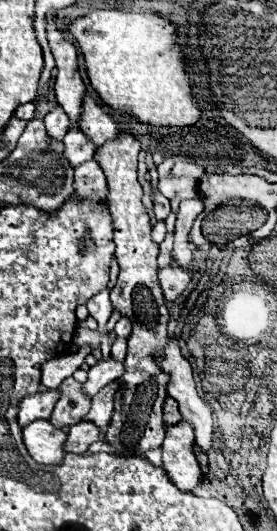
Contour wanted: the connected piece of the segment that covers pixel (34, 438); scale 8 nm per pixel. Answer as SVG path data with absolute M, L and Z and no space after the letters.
M38 420L22 428L22 440L30 456L40 464L60 464L64 450L62 444L66 434L54 428L48 420Z

